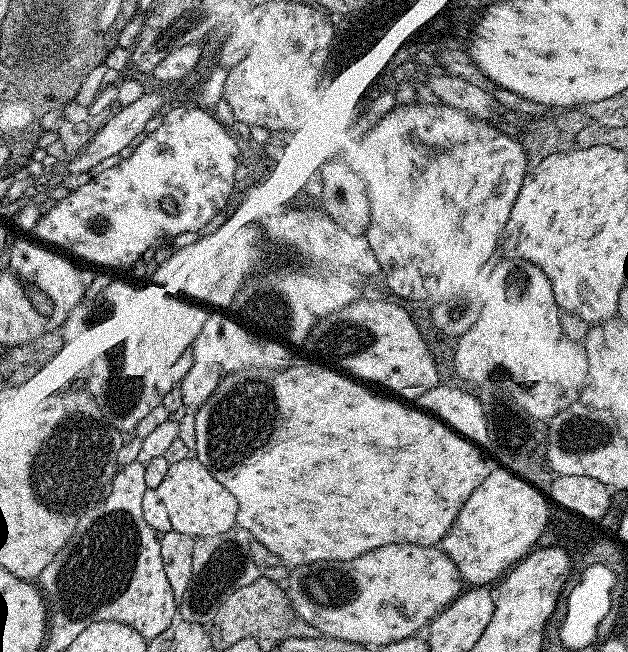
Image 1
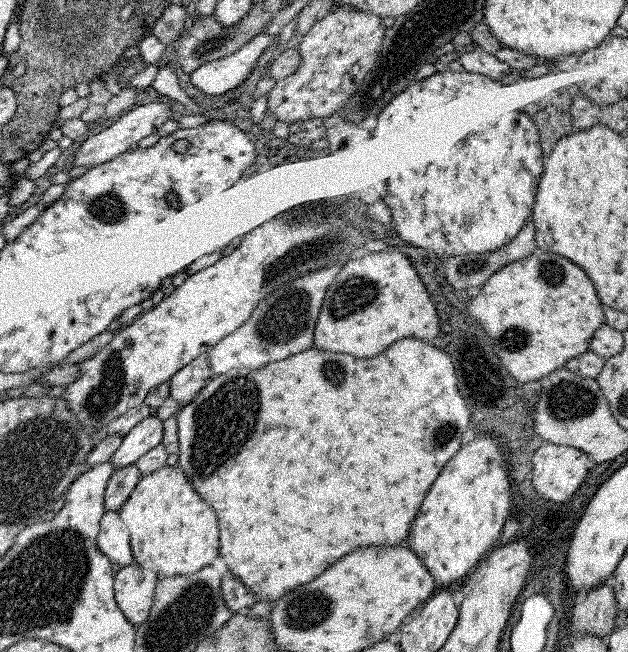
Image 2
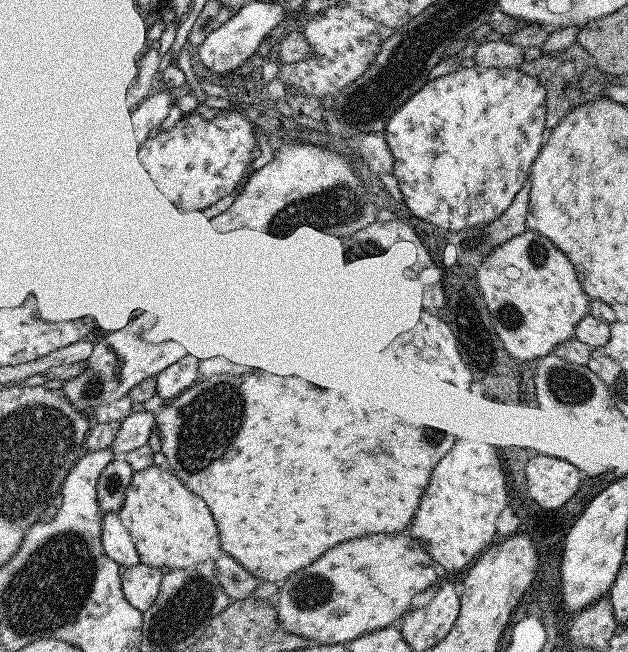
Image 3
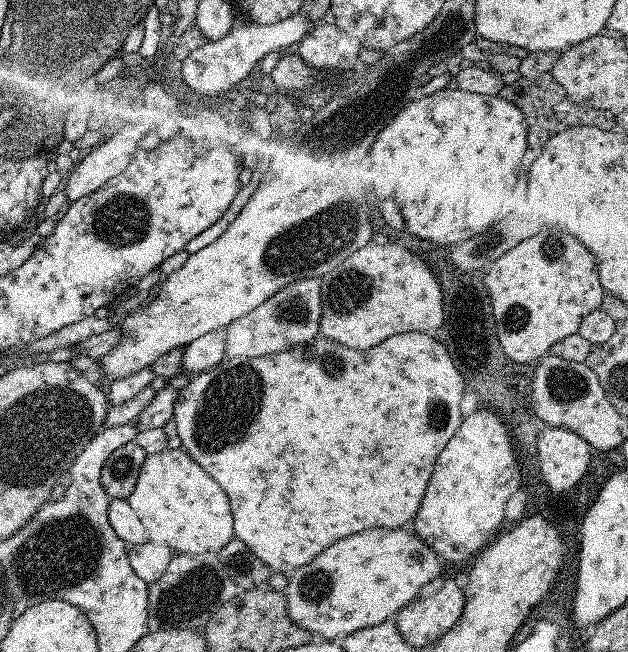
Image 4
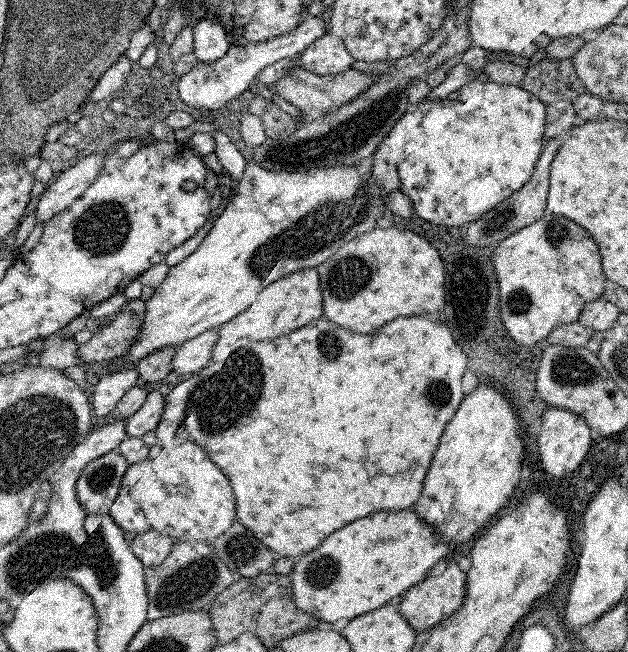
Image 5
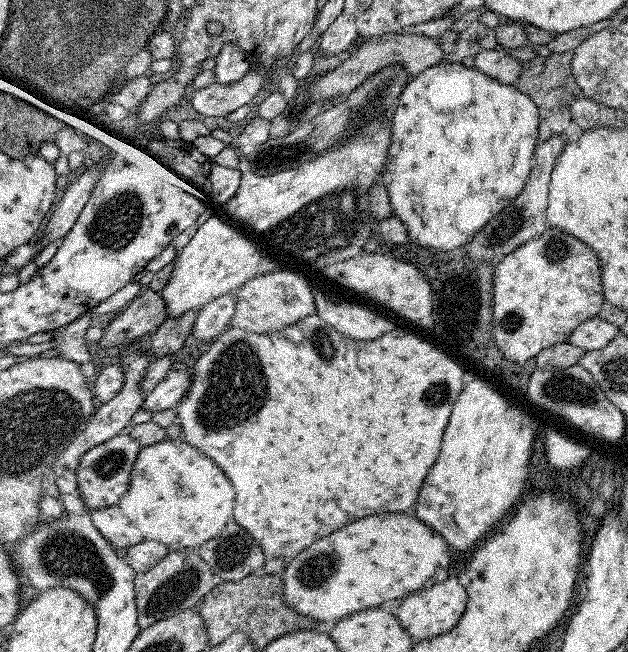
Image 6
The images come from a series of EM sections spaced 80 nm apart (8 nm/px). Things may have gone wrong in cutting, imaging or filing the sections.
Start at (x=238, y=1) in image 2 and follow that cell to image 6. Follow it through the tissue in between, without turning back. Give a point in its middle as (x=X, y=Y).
(x=231, y=67)

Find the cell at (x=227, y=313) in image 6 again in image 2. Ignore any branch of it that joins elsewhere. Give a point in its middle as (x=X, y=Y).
(x=185, y=385)

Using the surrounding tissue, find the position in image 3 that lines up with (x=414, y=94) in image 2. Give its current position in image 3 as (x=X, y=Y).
(x=421, y=101)

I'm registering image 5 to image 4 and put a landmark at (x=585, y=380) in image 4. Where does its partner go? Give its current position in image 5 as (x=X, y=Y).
(x=587, y=366)

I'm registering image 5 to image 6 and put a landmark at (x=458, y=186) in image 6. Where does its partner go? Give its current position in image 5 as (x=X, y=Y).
(x=467, y=171)

